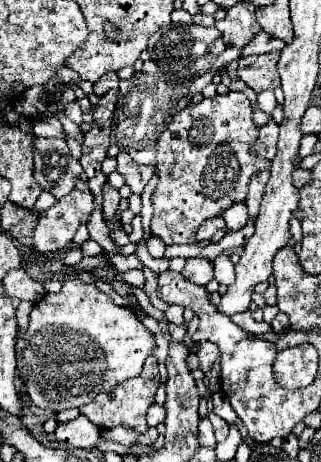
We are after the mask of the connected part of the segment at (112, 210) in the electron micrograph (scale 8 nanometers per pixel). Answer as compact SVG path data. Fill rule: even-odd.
M106 182L104 184L104 218L116 222L118 228L122 228L122 222L118 220L118 196L120 196L118 190Z

